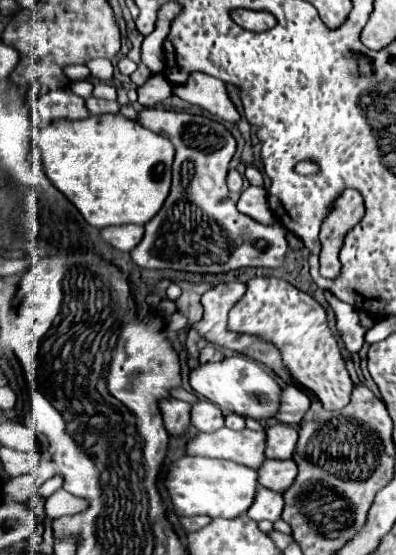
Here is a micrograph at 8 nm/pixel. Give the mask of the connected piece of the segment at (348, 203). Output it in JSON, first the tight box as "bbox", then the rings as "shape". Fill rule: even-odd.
{"bbox":[321,189,365,279],"shape":[[[347,189],[333,203],[333,211],[327,215],[321,227],[321,275],[327,279],[339,277],[341,263],[337,259],[345,235],[355,227],[365,213],[363,197],[355,189]]]}

